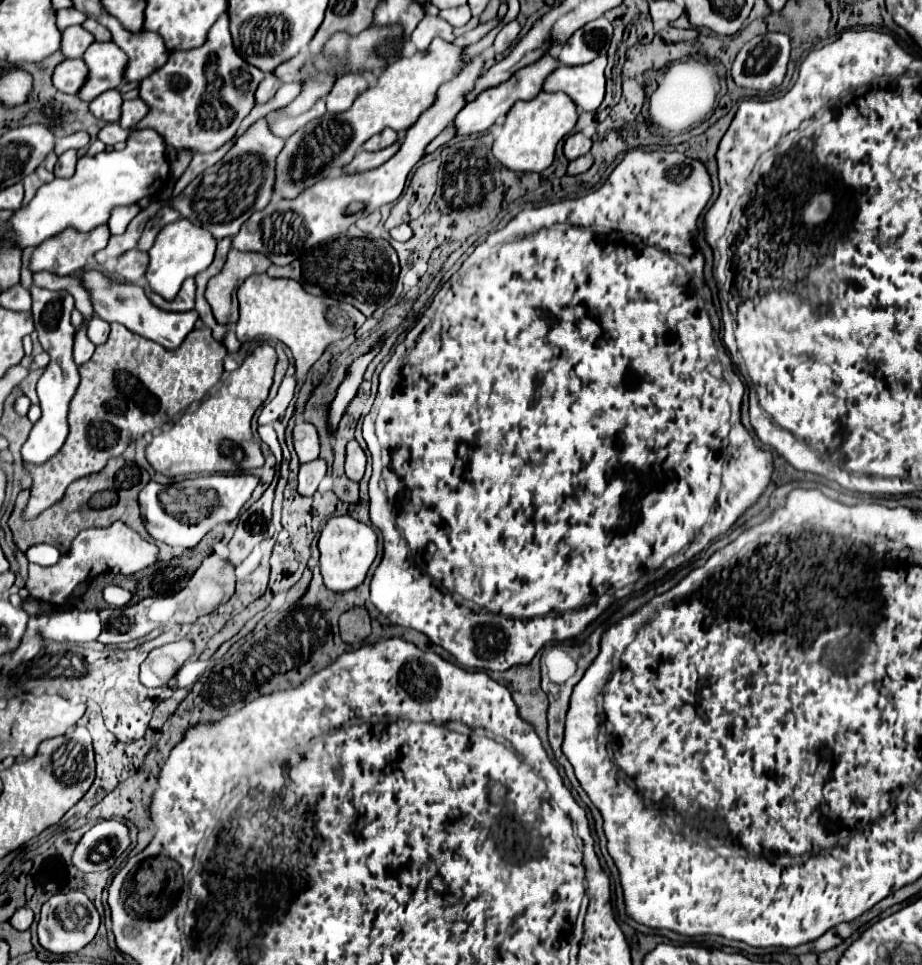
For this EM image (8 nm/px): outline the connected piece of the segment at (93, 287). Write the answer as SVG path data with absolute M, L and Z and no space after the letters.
M98 271L82 273L80 279L82 279L84 287L90 293L90 299L92 299L92 306L96 316L104 321L108 321L108 323L118 321L120 325L126 325L130 331L134 331L136 335L146 337L146 339L152 339L158 345L162 345L164 349L168 349L168 351L174 351L174 349L178 349L184 343L186 335L194 329L194 323L198 319L198 313L196 311L188 311L188 313L168 313L168 311L156 309L148 301L148 297L144 293L144 287L130 285L130 283L122 283L122 285L112 283L110 279L106 279Z

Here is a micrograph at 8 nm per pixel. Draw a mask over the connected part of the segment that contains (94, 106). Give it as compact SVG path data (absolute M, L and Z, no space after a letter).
M118 89L106 91L98 95L94 101L90 101L90 111L108 123L114 123L120 119L120 107L122 107L122 95Z

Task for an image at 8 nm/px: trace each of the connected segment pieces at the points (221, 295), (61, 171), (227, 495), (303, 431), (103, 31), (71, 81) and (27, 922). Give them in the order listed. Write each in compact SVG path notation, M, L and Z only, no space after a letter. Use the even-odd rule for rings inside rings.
M230 249L226 265L208 281L206 289L206 301L210 303L214 319L220 325L234 325L238 321L236 289L246 281L246 277L266 273L268 267L270 261L262 253L242 253Z
M74 149L62 153L62 155L58 157L56 167L54 167L54 175L56 175L56 177L72 177L76 159L78 159L78 157L76 157L76 151L74 151Z
M210 475L186 479L186 483L172 485L160 485L156 481L150 481L140 491L140 513L144 527L160 543L192 549L218 523L234 521L242 505L250 499L256 485L258 477L254 475ZM172 519L176 523L172 523Z
M298 421L294 425L292 437L294 437L294 449L296 449L298 457L300 457L300 463L308 463L308 461L318 459L320 437L318 437L318 431L316 431L316 427L312 423Z
M88 19L82 27L84 27L84 29L88 29L88 31L96 37L96 41L110 41L110 39L112 39L112 33L108 33L108 29L106 29L104 25L96 23L94 19Z
M66 59L54 71L54 85L62 93L78 93L80 85L84 85L84 77L88 77L88 67L82 59Z
M20 907L20 909L12 915L10 925L12 925L14 929L18 929L18 931L26 931L26 929L32 925L32 921L34 921L32 909L30 909L30 907Z

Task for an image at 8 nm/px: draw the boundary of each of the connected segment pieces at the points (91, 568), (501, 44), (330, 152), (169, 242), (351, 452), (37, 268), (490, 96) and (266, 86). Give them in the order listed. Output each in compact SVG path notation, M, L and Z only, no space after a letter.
M122 521L112 523L104 529L86 529L80 531L72 541L72 547L60 561L52 567L40 567L30 563L30 573L26 581L26 589L34 599L62 603L82 581L94 579L118 567L124 575L134 575L158 561L158 547L146 539L142 539L134 529L124 525Z
M512 21L512 23L508 23L506 27L502 27L502 31L498 33L498 37L496 37L496 41L494 41L494 51L496 53L506 53L506 51L510 51L510 47L516 43L516 39L518 39L518 33L520 33L520 25L518 25L518 21Z
M434 39L428 51L416 51L414 55L404 55L396 59L388 69L384 69L376 85L368 87L352 107L344 113L326 113L324 117L310 121L298 129L292 137L286 139L284 149L276 157L276 181L274 181L274 199L292 199L298 197L304 189L312 187L316 181L330 177L334 171L342 171L348 161L360 151L360 147L376 133L382 133L386 127L394 131L406 131L412 127L418 117L434 103L436 89L450 81L462 67L462 49Z
M178 219L176 223L166 225L156 235L152 249L148 251L150 255L150 263L146 269L148 287L160 297L164 297L166 301L172 301L178 295L184 279L196 277L200 271L204 271L212 263L214 249L216 249L216 239L206 229L192 225L188 219Z
M352 439L348 443L348 453L346 453L346 475L352 481L360 481L364 477L364 467L366 467L366 455L358 445L358 441Z
M100 225L88 233L76 233L66 229L60 237L52 237L34 249L30 257L30 271L40 273L48 271L54 275L74 275L78 273L96 251L104 249L108 243L110 231L106 225Z
M544 55L544 57L542 57L540 61L536 61L534 65L528 65L528 67L524 67L524 69L516 71L516 73L512 75L512 79L508 79L508 81L504 81L504 83L492 87L492 89L482 91L474 101L470 101L470 103L456 115L456 119L454 119L456 135L466 137L466 135L484 133L486 129L490 129L490 127L494 125L494 121L496 121L498 117L502 117L502 115L508 113L508 109L512 107L514 101L528 101L528 99L534 99L534 97L540 93L544 79L556 69L556 65L558 65L556 59Z
M266 73L266 77L262 79L262 83L256 89L256 103L266 103L268 99L272 99L274 93L278 91L278 85L280 85L280 81L274 75Z

